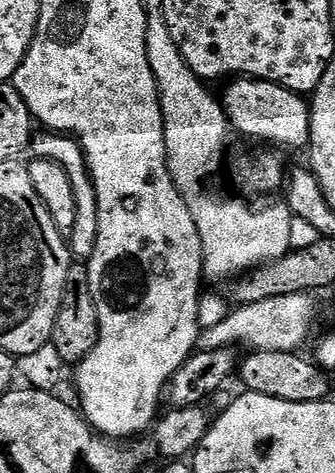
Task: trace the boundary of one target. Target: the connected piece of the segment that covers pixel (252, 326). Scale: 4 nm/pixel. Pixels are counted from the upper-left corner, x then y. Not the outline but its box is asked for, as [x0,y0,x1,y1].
[197,292,315,352]

